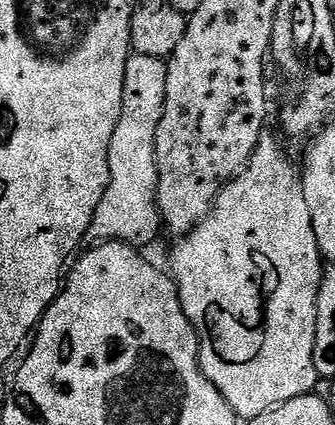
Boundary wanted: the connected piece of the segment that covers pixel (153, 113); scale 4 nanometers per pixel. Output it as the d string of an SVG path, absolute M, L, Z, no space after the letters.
M131 52L126 70L124 71L124 99L120 107L120 123L116 123L116 131L112 131L112 143L108 143L108 171L110 182L104 191L104 199L100 199L100 207L96 207L96 215L92 215L92 223L88 234L89 240L94 243L103 241L123 241L126 245L143 247L150 245L158 237L158 232L163 232L162 216L158 213L158 168L156 167L156 130L160 128L160 119L164 115L164 103L166 102L166 61L160 57Z

